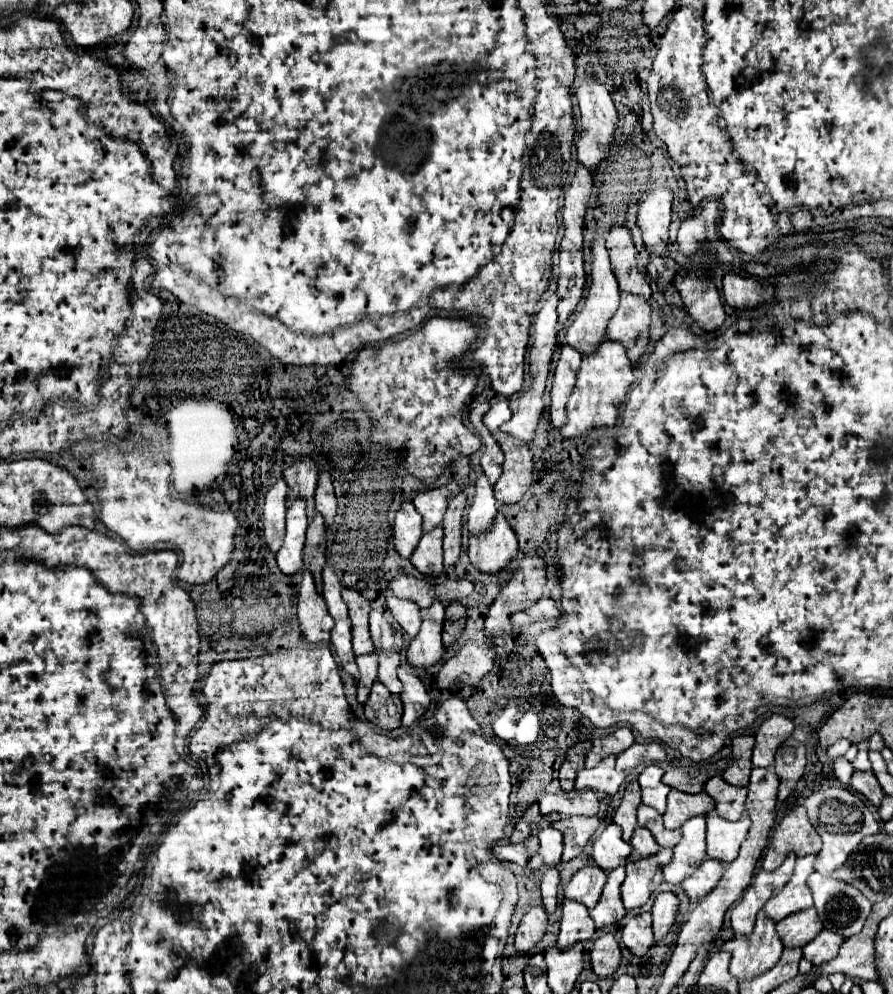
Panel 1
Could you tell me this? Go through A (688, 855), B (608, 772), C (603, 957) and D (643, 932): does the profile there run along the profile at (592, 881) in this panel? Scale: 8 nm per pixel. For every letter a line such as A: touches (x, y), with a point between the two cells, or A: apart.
A: apart
B: apart
C: apart
D: apart

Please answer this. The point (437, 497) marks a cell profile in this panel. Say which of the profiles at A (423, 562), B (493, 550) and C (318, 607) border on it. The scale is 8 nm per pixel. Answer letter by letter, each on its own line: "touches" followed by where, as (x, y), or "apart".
A: touches (431, 530)
B: apart
C: apart

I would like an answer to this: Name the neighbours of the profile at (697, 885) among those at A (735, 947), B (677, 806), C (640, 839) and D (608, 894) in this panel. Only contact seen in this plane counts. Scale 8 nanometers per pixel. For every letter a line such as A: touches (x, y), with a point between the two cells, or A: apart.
A: apart
B: apart
C: apart
D: apart

